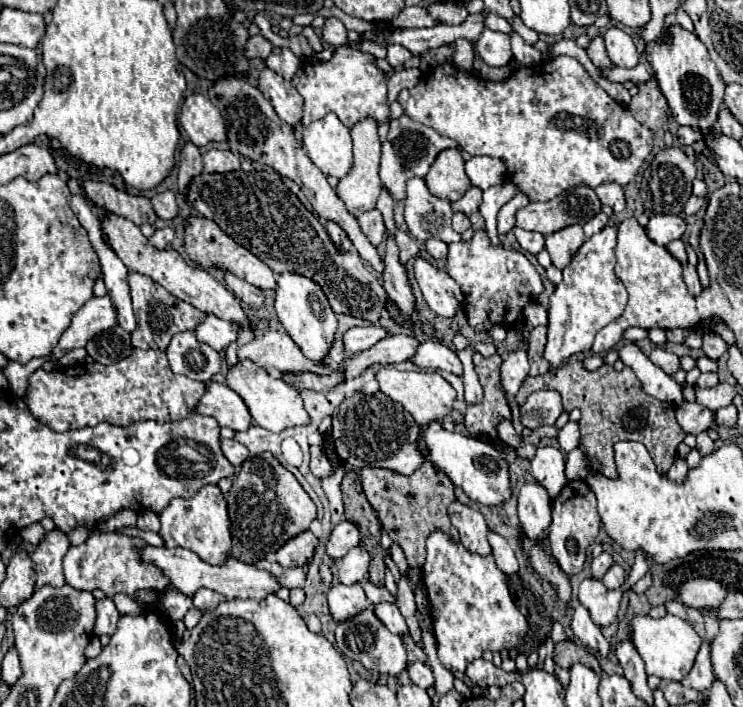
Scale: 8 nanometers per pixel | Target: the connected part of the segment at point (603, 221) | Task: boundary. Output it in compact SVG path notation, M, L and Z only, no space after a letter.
M599 213L599 215L595 215L593 219L589 219L589 221L583 225L583 231L585 231L587 237L591 237L591 235L599 233L607 223L609 223L609 217L607 217L605 213Z

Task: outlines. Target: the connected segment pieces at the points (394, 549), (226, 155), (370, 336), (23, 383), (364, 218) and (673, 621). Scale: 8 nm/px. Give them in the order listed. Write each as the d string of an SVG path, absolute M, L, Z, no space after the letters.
M393 543L389 551L391 551L391 553L389 553L389 555L391 555L391 559L393 559L395 563L397 563L397 567L401 569L401 573L405 575L405 571L407 571L407 561L405 561L405 555L403 555L403 549L401 549L401 547L397 545L397 543Z
M211 149L203 155L203 167L207 173L227 173L239 169L239 157L231 151Z
M379 325L353 327L353 329L345 331L343 347L345 347L345 353L355 355L359 351L367 351L369 347L373 347L383 337L387 337L387 331L383 327L379 327Z
M39 357L39 359L31 359L31 361L25 363L25 365L15 363L15 361L9 361L9 363L1 369L3 375L5 375L7 381L9 381L9 389L11 389L17 397L23 397L25 391L27 391L27 379L29 379L29 375L31 375L35 369L43 367L45 361L49 361L49 359L47 359L47 357Z
M377 209L373 211L367 211L359 217L359 225L361 225L361 231L365 233L365 237L373 243L373 245L379 245L383 241L383 235L385 235L385 223L383 223L383 217Z
M671 613L661 619L651 619L649 615L635 615L631 621L631 641L637 647L641 659L645 661L647 675L669 681L683 681L683 677L691 671L697 651L701 647L701 637L695 633L695 629L687 621Z

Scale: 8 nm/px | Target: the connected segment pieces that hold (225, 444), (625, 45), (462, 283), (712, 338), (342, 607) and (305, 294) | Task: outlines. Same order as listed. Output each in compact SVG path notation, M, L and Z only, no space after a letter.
M221 439L221 449L237 471L241 469L241 463L249 457L249 451L241 443L237 443L235 439Z
M609 27L603 35L605 39L605 47L607 47L607 53L609 53L609 59L617 65L617 67L635 67L639 63L639 53L633 45L633 39L623 33L621 29L617 27Z
M475 231L471 241L449 243L447 247L449 253L445 269L465 295L463 311L471 329L477 333L489 333L495 325L503 325L505 329L521 325L525 305L537 301L537 297L543 293L541 275L531 261L521 251L493 245L487 231Z
M707 333L703 337L703 351L709 359L719 359L727 351L727 343L717 333Z
M359 583L333 585L329 591L329 609L335 621L345 621L359 615L367 607L367 597Z
M281 273L277 277L275 291L277 291L275 311L277 311L277 317L283 323L285 331L301 347L301 351L303 351L303 355L307 355L307 359L321 363L333 343L333 335L337 329L337 317L333 313L333 309L329 307L329 301L327 301L323 289L313 279L309 279L305 275Z

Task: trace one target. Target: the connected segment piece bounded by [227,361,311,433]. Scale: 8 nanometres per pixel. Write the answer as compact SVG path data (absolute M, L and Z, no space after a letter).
M251 361L237 363L233 369L229 369L227 385L235 393L241 395L241 399L245 401L245 405L251 411L251 417L263 429L269 429L273 433L281 433L287 427L303 427L303 425L311 423L311 417L303 407L303 399L301 399L299 391L295 387L283 383L279 377L273 377L263 367L251 363Z

